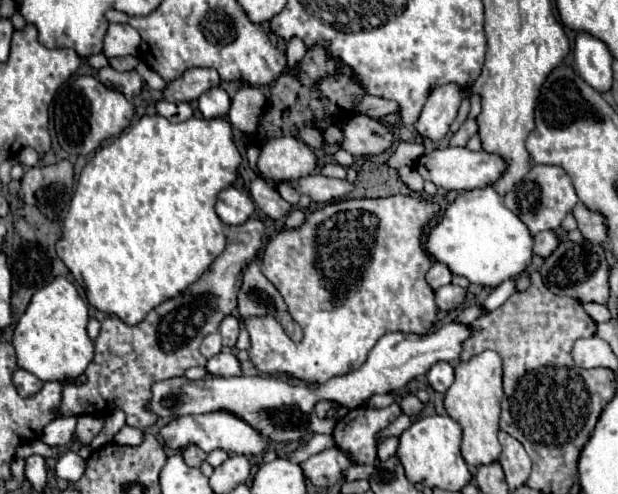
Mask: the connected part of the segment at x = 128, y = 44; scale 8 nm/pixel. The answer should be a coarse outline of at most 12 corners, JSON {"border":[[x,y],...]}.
{"border":[[110,24],[104,56],[136,56],[140,34],[130,24]]}

